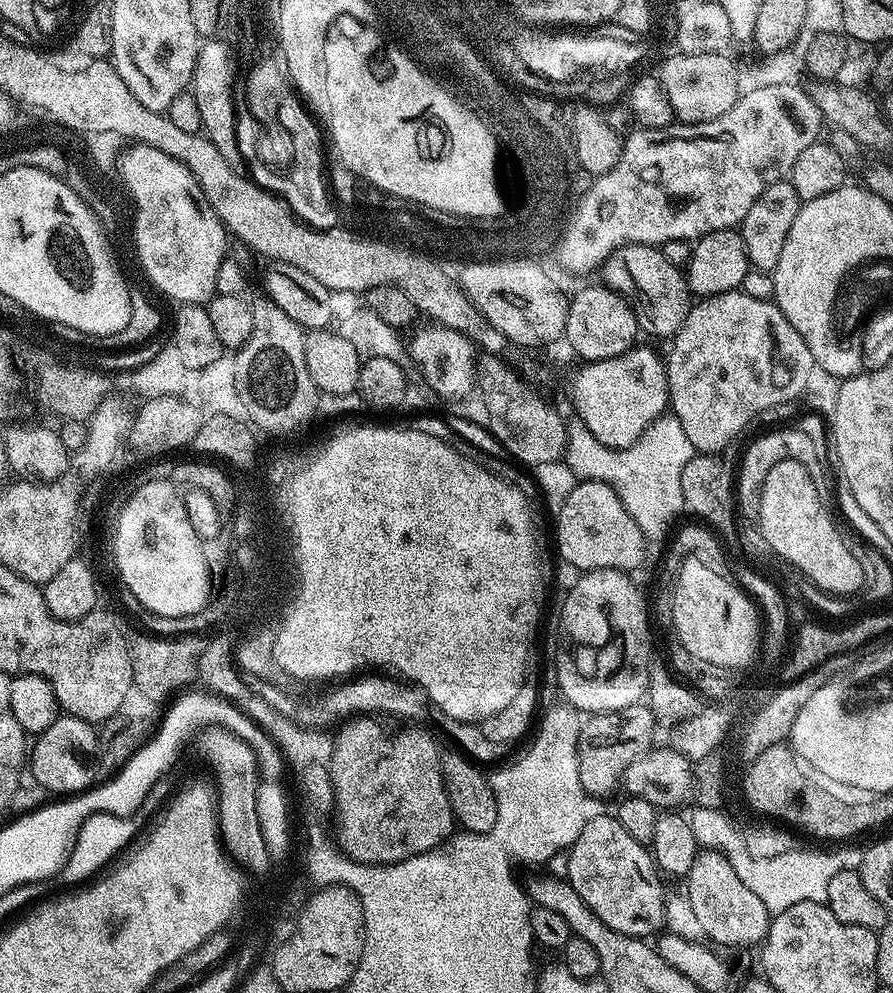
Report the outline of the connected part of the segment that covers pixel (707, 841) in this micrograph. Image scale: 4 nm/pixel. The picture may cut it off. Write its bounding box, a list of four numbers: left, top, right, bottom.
[687,807,846,914]

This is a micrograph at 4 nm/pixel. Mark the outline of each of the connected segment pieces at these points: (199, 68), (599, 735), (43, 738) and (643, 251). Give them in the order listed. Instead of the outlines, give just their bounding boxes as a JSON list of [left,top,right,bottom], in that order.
[[190,40,245,170],[576,702,664,798],[30,714,98,794],[602,244,690,338]]

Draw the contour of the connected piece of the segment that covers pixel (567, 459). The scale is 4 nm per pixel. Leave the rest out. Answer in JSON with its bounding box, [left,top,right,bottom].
[562,415,696,545]

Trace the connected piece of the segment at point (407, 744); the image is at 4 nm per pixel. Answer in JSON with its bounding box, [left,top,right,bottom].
[330,718,454,864]

